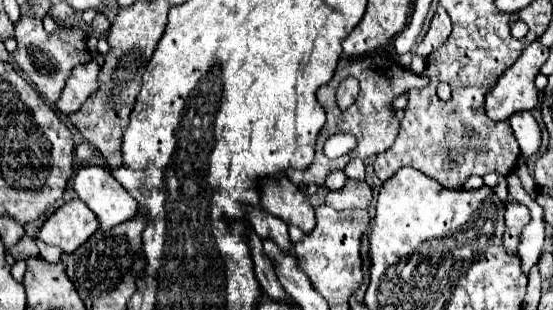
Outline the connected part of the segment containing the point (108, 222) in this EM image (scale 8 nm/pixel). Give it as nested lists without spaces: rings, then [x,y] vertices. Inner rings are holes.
[[[84,162],[74,176],[74,190],[80,200],[98,216],[100,228],[114,228],[136,216],[136,200],[100,164]]]

